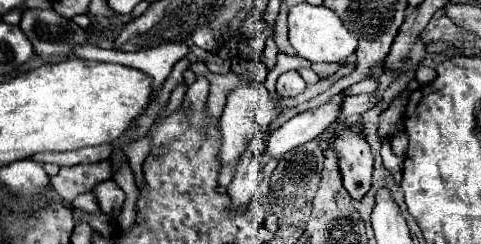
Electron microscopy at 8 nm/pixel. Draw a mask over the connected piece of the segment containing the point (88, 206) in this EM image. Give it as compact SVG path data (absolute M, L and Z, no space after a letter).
M92 192L76 196L76 200L72 202L72 206L80 208L80 210L84 210L84 212L90 212L90 214L94 214L94 212L100 212L100 208L98 208L98 202L96 202L96 196L94 196Z

